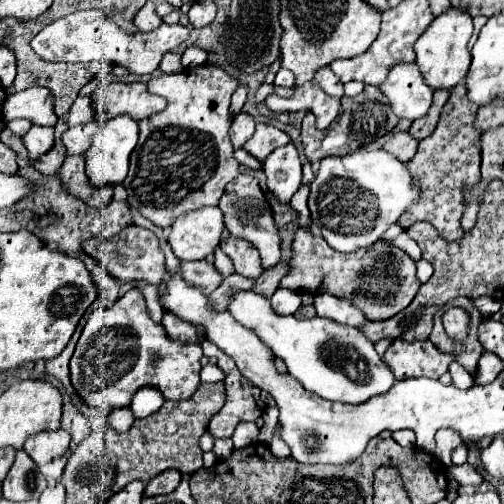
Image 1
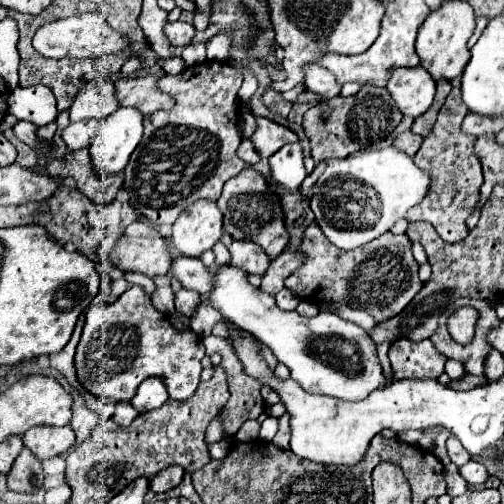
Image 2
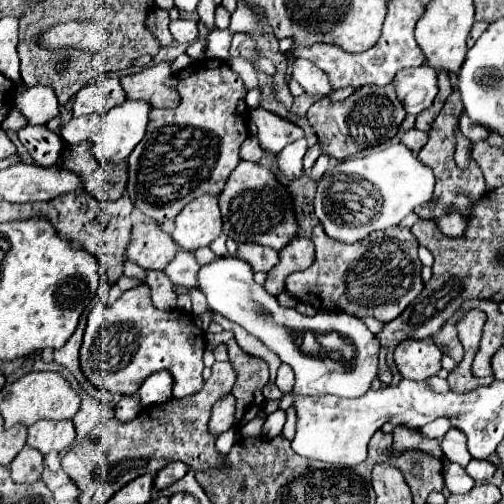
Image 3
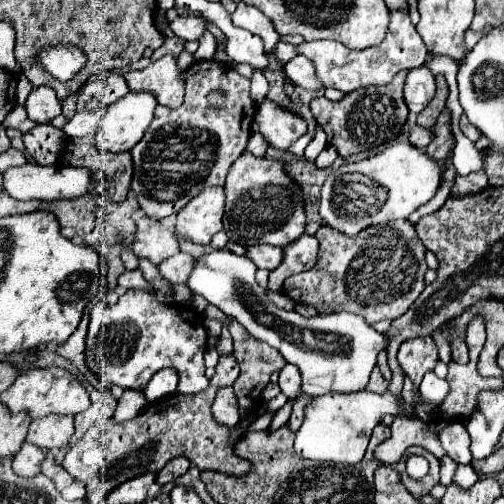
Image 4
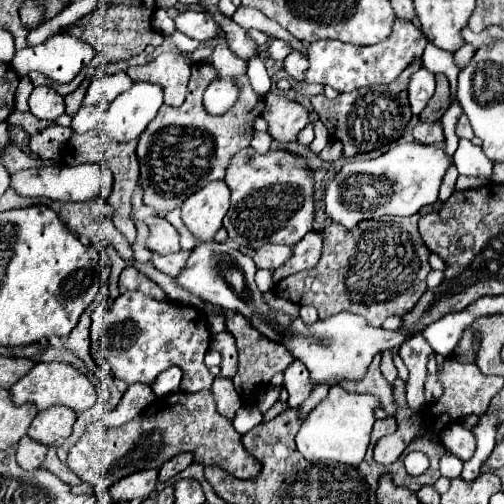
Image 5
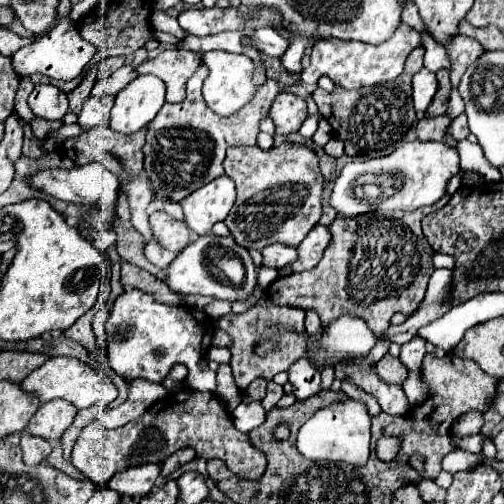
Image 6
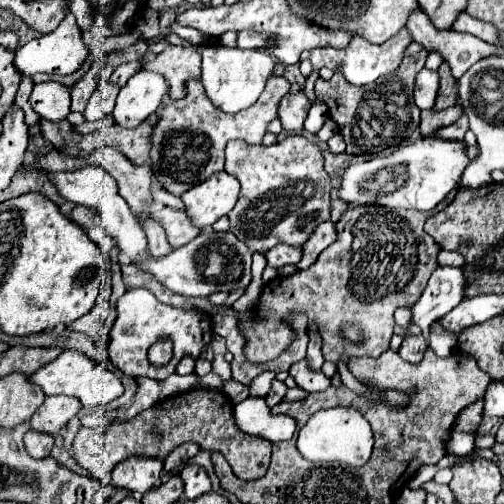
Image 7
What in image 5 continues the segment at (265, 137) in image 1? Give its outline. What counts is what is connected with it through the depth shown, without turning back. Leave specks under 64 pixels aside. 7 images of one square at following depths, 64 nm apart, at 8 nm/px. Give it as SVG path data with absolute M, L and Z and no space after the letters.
M270 92L266 98L266 108L262 112L262 118L268 124L268 134L276 142L294 142L298 132L308 126L308 112L298 102L290 102L274 92Z

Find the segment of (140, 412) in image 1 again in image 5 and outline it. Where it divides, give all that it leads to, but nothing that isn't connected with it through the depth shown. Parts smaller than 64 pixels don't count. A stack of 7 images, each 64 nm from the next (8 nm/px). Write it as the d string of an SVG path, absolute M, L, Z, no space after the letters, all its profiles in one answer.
M172 366L172 368L158 374L158 378L152 384L152 392L156 396L176 392L176 390L180 390L180 380L182 380L182 370L178 366Z

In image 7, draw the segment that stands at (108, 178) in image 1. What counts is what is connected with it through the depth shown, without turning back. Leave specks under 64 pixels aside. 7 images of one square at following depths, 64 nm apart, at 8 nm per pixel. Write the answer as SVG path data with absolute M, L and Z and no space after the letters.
M140 70L118 92L116 106L112 112L114 124L122 128L140 126L150 114L158 110L166 92L168 84L160 74Z

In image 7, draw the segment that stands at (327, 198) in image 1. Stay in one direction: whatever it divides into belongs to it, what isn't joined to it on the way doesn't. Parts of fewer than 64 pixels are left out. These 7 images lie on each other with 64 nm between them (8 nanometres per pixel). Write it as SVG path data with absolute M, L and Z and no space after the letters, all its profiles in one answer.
M415 131L410 139L417 140L402 142L394 154L386 158L372 158L366 162L350 164L342 174L338 198L346 202L348 208L376 204L388 208L432 210L460 182L464 168L470 164L466 156L466 144L434 136L422 138L419 131Z

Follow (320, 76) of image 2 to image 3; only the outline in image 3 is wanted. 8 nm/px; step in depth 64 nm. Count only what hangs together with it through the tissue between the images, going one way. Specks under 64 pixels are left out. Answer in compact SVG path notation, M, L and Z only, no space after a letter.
M308 60L294 62L294 80L300 82L300 86L314 96L330 96L334 92L328 76Z

